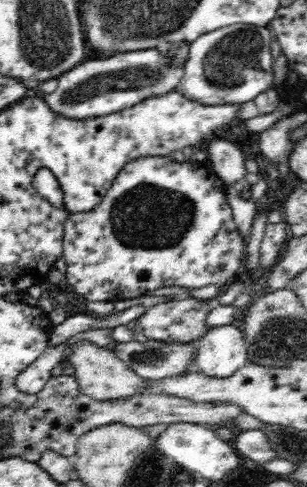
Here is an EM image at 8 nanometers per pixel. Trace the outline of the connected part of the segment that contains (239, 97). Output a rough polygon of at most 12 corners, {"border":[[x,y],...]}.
{"border":[[267,27],[190,43],[177,92],[203,106],[273,88]]}

